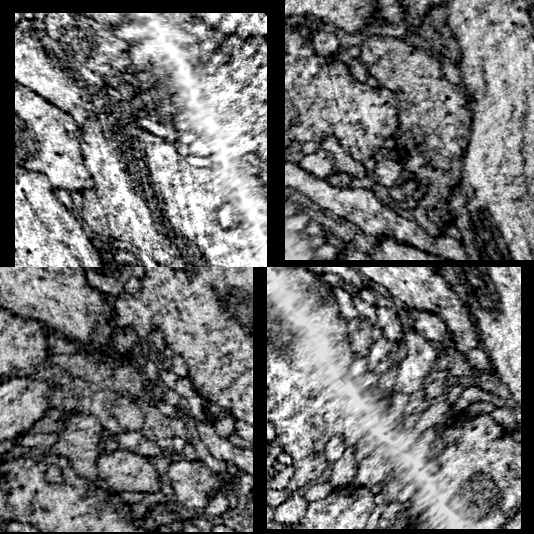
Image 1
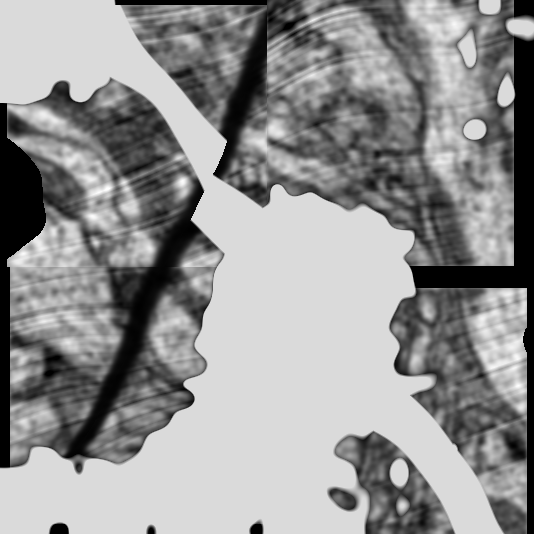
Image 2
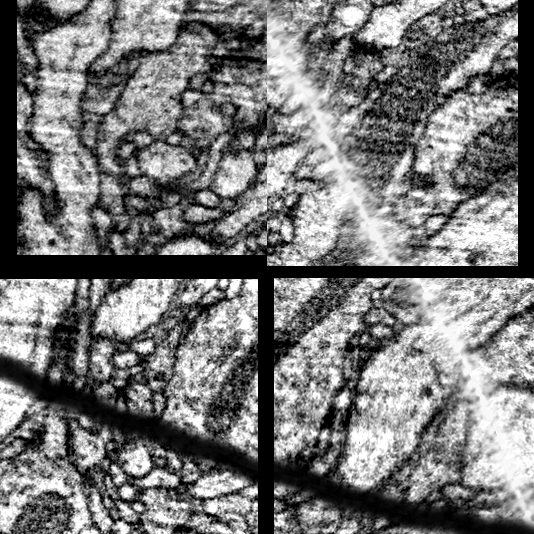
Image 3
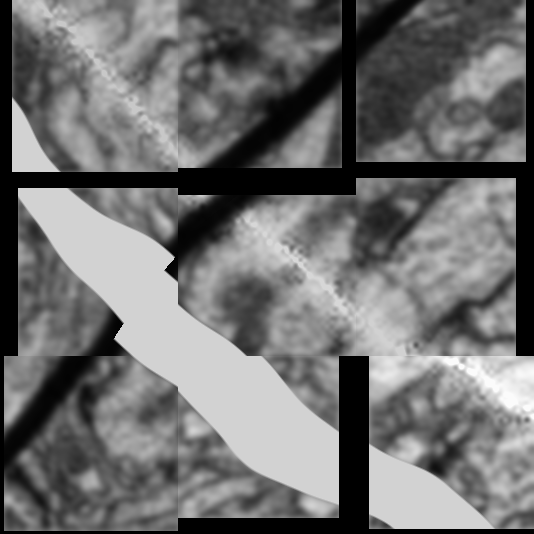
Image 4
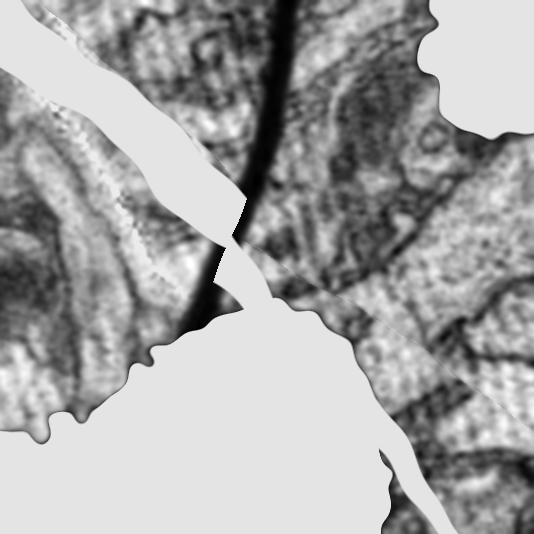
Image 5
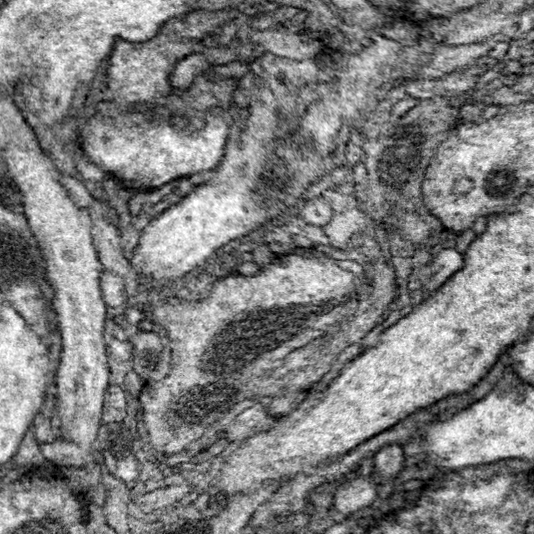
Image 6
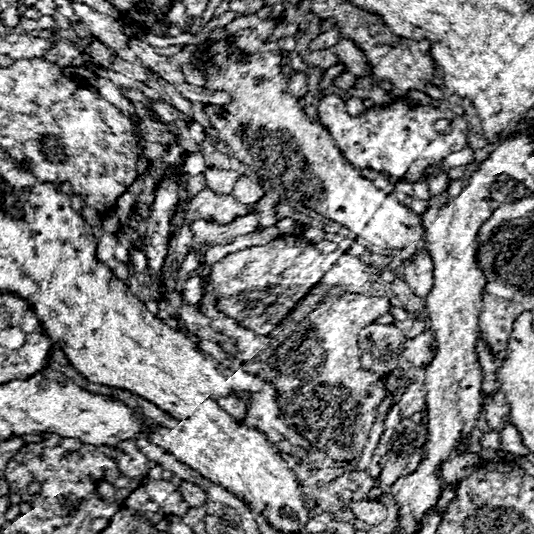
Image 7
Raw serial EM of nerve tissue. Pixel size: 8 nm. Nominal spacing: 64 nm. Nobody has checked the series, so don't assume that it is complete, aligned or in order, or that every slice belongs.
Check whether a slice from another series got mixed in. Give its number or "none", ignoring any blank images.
none

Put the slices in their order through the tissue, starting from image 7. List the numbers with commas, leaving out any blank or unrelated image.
7, 6, 5, 4, 3, 2, 1

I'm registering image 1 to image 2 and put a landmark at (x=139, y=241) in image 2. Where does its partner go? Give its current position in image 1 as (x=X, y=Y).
(x=115, y=198)

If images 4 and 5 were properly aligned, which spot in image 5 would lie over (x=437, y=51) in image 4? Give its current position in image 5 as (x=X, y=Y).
(x=410, y=71)

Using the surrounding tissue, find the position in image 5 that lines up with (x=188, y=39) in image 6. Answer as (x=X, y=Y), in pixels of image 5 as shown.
(x=219, y=16)

